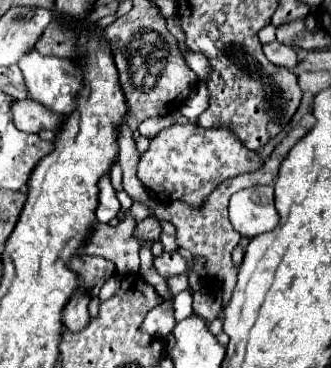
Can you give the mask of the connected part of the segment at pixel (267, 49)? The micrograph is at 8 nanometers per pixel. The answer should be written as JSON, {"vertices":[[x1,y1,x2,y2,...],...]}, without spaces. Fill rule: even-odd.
{"vertices":[[273,41,273,43,267,43,263,45,263,53,267,55,267,59,279,67,287,67,287,69,293,69,297,65,297,53,293,47,289,45,283,45,279,41]]}

